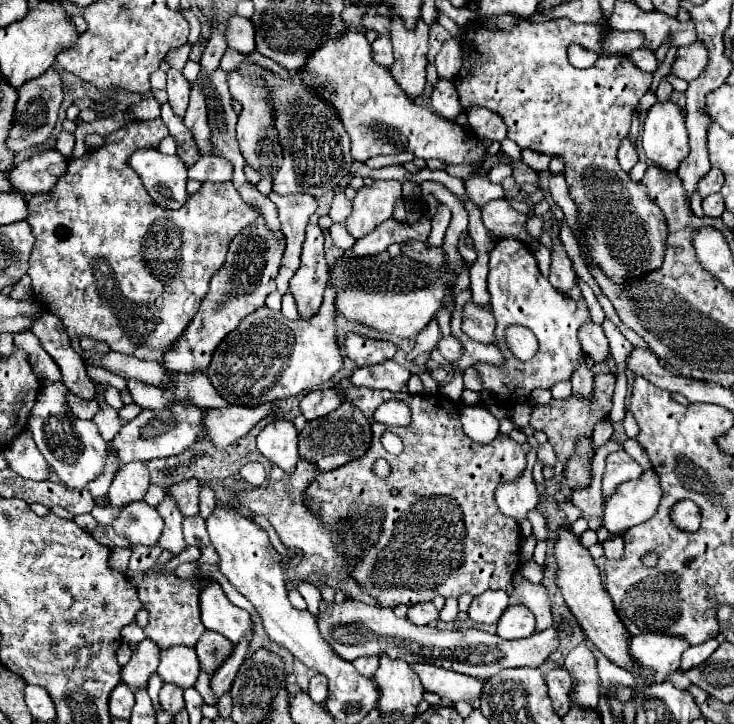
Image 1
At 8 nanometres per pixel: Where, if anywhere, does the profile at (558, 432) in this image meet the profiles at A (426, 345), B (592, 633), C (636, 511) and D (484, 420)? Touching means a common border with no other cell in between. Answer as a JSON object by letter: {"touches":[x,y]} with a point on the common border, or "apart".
{"A":"apart","B":"apart","C":"apart","D":"apart"}

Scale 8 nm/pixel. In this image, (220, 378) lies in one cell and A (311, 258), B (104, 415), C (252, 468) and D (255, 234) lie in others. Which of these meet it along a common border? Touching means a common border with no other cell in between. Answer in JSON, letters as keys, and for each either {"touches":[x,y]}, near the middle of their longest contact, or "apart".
{"A":{"touches":[321,303]},"B":"apart","C":"apart","D":{"touches":[231,332]}}

